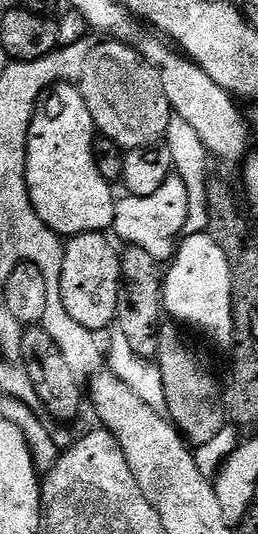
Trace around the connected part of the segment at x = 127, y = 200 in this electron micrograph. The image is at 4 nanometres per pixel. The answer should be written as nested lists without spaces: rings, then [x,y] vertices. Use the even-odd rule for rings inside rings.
[[[172,174],[151,196],[123,195],[114,205],[113,235],[123,245],[135,244],[140,250],[152,254],[160,262],[173,260],[174,253],[183,235],[188,216],[188,188],[178,175]]]

